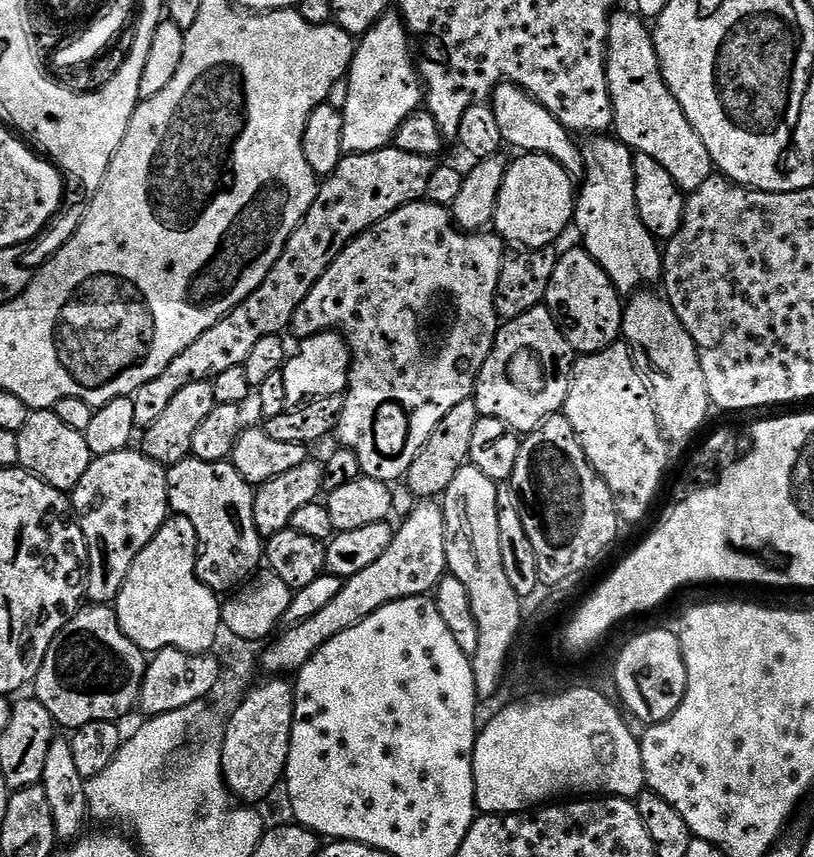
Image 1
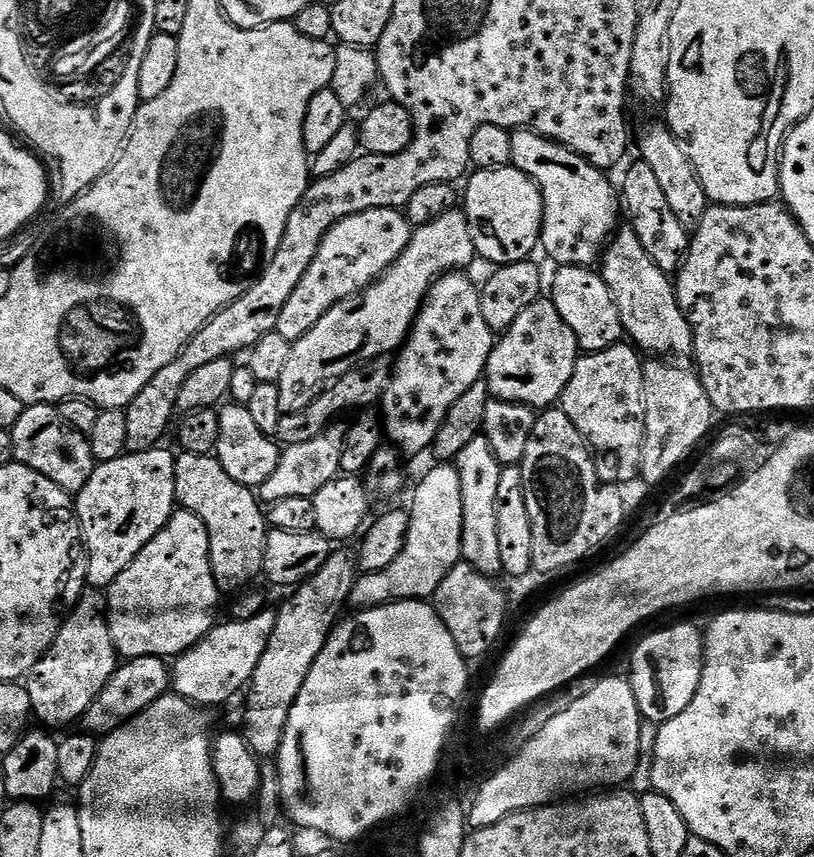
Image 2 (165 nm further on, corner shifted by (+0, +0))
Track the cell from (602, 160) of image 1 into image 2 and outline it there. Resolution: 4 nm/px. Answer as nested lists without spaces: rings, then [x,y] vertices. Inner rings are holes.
[[[627,226],[617,227],[602,253],[602,275],[618,306],[618,318],[624,327],[624,336],[641,353],[656,358],[692,356],[692,331],[676,301],[676,289],[669,273],[654,266],[654,258],[646,254],[638,234]]]

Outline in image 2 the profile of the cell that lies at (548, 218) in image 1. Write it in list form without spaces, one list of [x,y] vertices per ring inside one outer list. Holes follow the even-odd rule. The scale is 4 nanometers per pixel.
[[[511,166],[481,168],[467,180],[464,192],[462,188],[462,211],[474,238],[477,257],[489,260],[492,266],[529,259],[532,251],[537,251],[544,217],[544,199],[536,183]]]

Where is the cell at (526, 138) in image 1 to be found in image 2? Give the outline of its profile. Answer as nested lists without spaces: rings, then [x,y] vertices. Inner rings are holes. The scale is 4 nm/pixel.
[[[513,131],[510,150],[511,167],[532,179],[544,199],[539,242],[542,252],[544,248],[556,266],[587,268],[595,265],[618,227],[616,219],[622,216],[622,201],[614,184],[589,160],[536,132]]]

